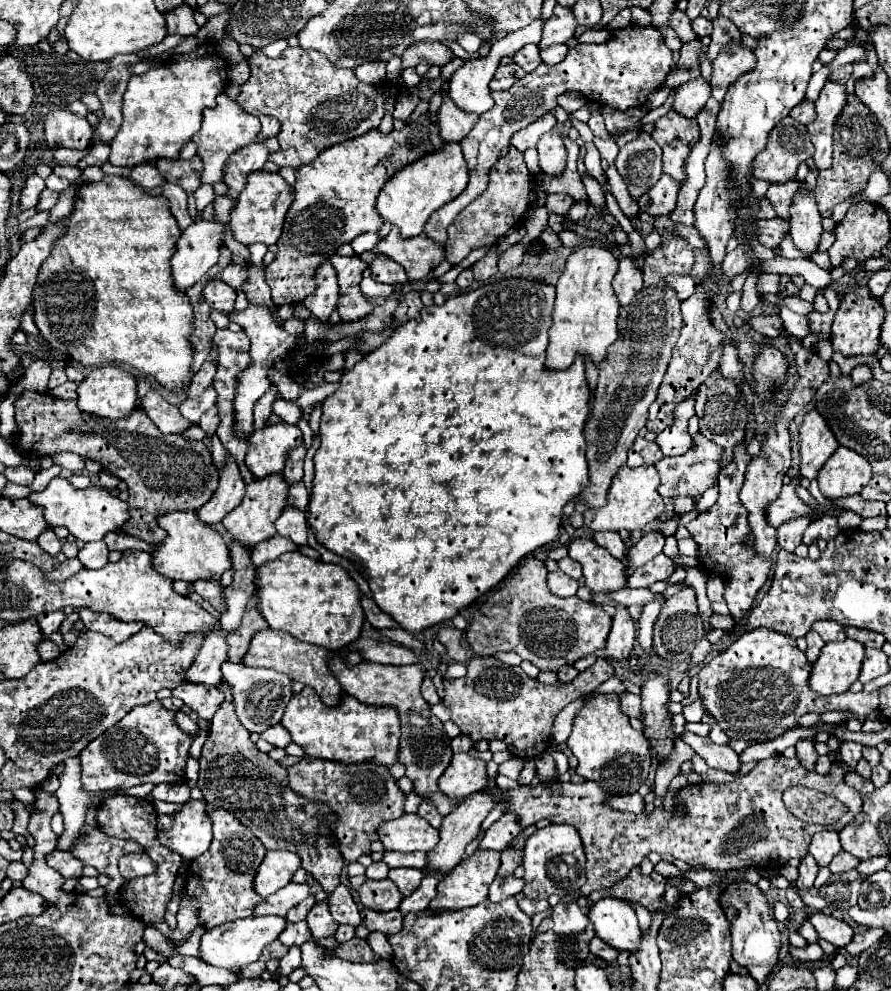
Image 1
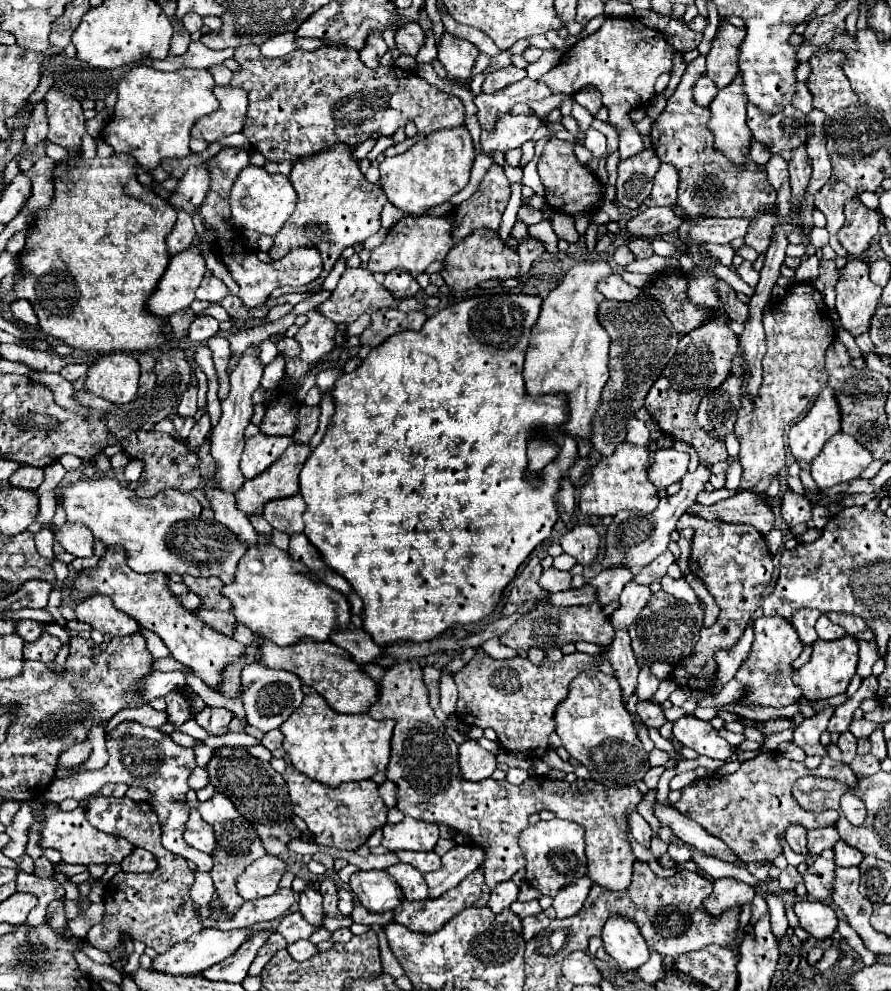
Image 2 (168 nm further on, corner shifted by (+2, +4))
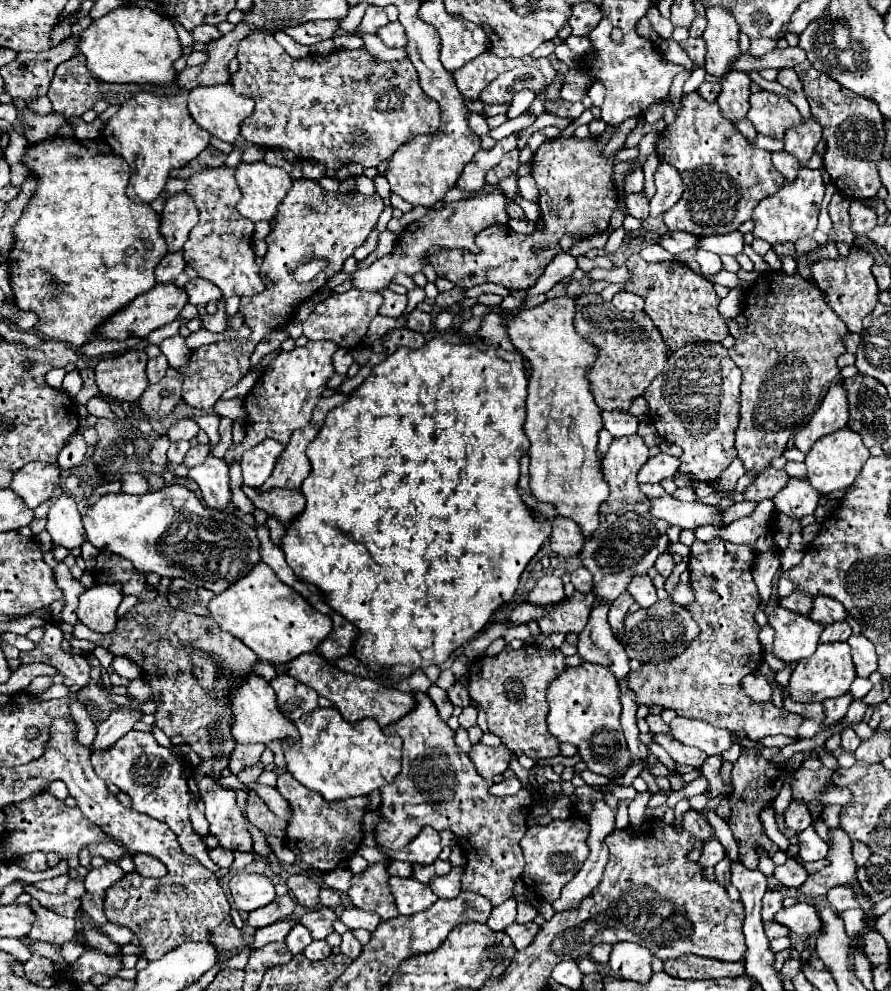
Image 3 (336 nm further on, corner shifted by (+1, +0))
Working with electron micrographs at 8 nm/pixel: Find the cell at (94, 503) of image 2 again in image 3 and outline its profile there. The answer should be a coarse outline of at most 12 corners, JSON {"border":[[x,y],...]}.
{"border":[[180,483],[78,509],[142,573],[222,593],[260,561],[254,527]]}

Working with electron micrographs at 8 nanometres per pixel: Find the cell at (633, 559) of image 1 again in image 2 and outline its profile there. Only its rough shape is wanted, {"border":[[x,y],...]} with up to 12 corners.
{"border":[[625,565],[603,569],[589,583],[601,607],[617,601],[633,579]]}

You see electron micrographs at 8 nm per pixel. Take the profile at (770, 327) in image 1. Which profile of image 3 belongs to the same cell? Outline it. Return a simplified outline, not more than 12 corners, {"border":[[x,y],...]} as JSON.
{"border":[[628,257],[622,291],[676,351],[722,341],[714,285],[676,259]]}

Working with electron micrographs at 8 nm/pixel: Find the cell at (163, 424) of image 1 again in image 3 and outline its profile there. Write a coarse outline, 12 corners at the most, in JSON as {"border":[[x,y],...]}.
{"border":[[162,353],[148,361],[150,383],[160,381],[168,369]]}

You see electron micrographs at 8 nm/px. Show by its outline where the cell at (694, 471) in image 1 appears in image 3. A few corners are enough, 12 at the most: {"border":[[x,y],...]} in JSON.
{"border":[[658,453],[638,471],[640,483],[674,477],[678,457]]}

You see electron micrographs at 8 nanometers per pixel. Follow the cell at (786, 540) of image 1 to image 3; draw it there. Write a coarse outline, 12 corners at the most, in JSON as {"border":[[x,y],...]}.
{"border":[[790,477],[772,497],[778,511],[802,519],[814,513],[820,493]]}

